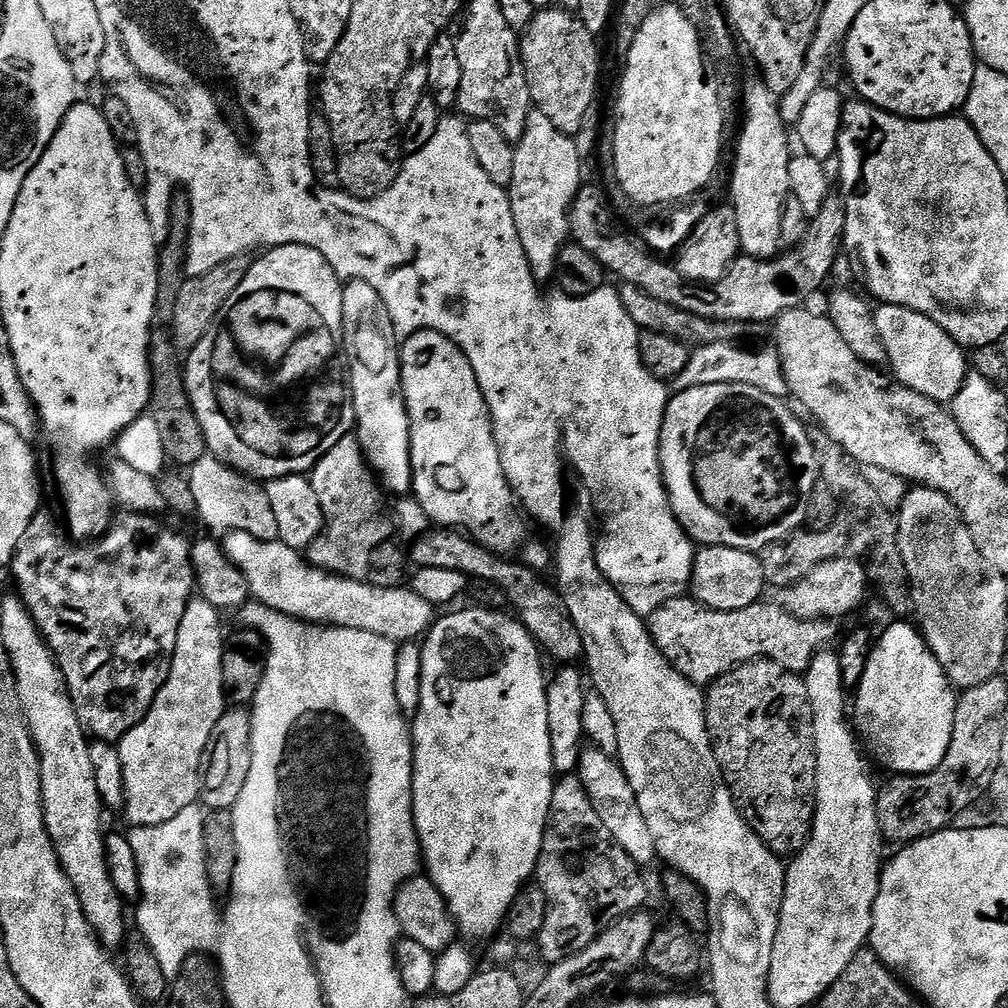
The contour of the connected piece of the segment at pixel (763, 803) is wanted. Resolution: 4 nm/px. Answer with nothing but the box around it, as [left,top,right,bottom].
[704,660,816,858]

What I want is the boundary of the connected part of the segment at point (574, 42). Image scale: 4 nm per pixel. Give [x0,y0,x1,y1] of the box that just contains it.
[519,8,600,137]

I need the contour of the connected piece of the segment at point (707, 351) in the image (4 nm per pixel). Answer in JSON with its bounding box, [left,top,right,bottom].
[670,342,789,398]

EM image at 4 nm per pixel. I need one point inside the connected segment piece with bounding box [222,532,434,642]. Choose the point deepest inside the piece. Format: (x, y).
(281, 578)

